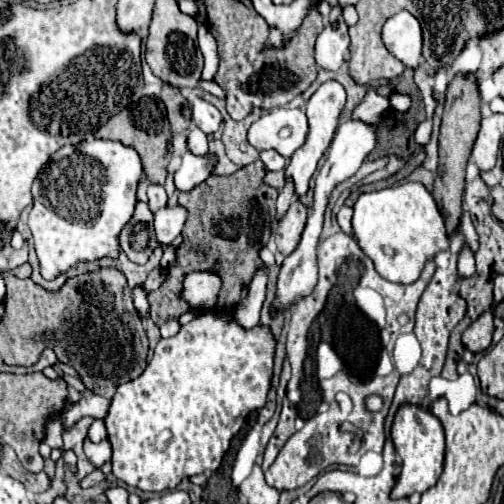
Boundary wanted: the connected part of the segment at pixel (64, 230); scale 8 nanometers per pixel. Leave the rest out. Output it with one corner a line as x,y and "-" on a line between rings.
88,139
78,145
68,145
52,155
52,161
40,169
34,185
34,205
28,217
28,227
32,231
34,249
40,261
40,275
46,281
56,279
60,273
70,271
80,261
100,261
116,259
120,253
120,231
132,219
136,205
136,189
144,179
144,169
136,149
122,145
120,141

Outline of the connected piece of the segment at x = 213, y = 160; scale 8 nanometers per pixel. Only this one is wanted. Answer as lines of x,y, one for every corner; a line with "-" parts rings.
186,151
182,157
182,165
174,175
176,189
180,191
194,189
196,185
200,185
202,181
206,181
212,175
216,163
218,163
218,157
212,151
204,155
194,155
192,151

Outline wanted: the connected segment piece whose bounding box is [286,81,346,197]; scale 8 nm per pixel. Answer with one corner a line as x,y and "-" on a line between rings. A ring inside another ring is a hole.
338,81
322,83
306,103
306,115
308,115
308,125
310,125
308,135
306,135
306,143
292,155
292,159
290,159
288,167
286,167
286,177
294,179
298,197
308,191
310,177
314,175
314,171
318,167
318,161
324,155
324,151
330,147
330,141
332,141
334,131
338,127
338,117
340,117
340,111
344,109
344,103
346,103
346,91

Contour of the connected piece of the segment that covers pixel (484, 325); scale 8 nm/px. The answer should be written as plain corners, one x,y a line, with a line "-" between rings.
492,311
488,313
482,313
462,335
462,343
468,351
472,353
482,353
490,347
490,341
492,341
492,331
494,331
494,325
492,325

